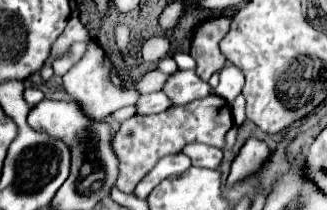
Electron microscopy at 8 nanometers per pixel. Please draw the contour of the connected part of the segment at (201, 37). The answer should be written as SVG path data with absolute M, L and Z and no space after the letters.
M219 16L219 18L207 18L197 24L189 54L197 62L195 72L201 80L209 80L211 74L219 72L225 66L227 58L221 54L219 42L229 32L231 20L233 20L231 16Z

